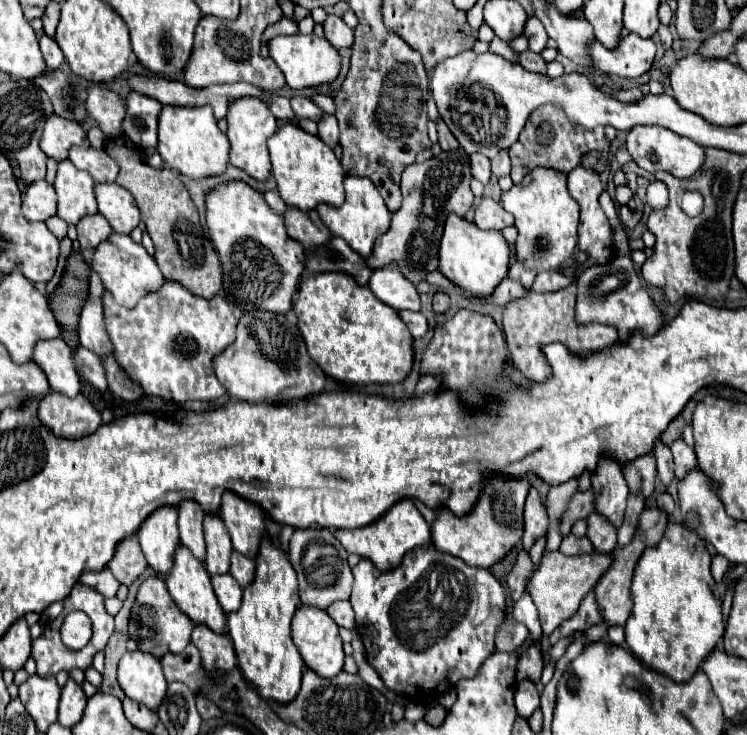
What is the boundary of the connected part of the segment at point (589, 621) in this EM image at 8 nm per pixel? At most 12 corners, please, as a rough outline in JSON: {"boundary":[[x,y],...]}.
{"boundary":[[589,593],[573,617],[559,625],[561,637],[601,623],[601,609]]}

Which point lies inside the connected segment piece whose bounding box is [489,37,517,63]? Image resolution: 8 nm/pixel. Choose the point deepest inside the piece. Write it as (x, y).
(497, 46)

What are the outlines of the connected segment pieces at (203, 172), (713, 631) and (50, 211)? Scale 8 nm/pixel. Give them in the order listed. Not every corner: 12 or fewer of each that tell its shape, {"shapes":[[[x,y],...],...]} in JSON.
{"shapes":[[[209,105],[159,113],[163,163],[201,179],[229,163]],[[683,525],[643,553],[625,641],[691,679],[725,631],[711,553]],[[33,181],[21,193],[21,213],[47,221],[57,213],[51,183]]]}

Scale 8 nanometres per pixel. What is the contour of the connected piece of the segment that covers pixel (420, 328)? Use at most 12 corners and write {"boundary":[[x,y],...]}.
{"boundary":[[399,311],[415,339],[427,331],[427,319],[415,311]]}

